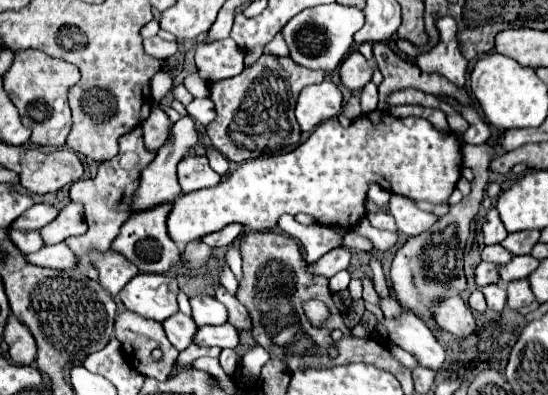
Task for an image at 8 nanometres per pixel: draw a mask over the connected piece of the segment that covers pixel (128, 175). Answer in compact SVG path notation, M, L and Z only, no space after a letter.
M138 126L120 138L120 152L116 154L116 158L102 162L98 166L98 174L94 178L88 178L84 182L74 182L70 186L70 200L84 206L84 218L88 224L86 234L64 240L68 244L68 248L72 248L72 252L76 254L78 268L92 266L88 260L88 254L92 250L106 252L110 248L112 240L120 232L120 226L128 220L128 216L132 212L132 198L138 190L140 174L152 162L152 158L154 158L154 154L144 146L144 140L142 140L142 126Z

